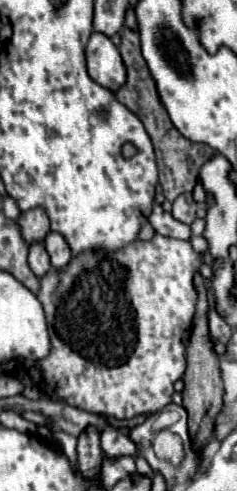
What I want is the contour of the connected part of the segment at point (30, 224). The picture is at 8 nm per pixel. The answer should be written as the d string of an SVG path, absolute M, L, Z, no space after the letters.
M29 209L29 211L21 213L17 223L21 227L21 235L23 235L27 245L41 243L47 237L47 233L51 231L49 229L49 217L43 209Z

